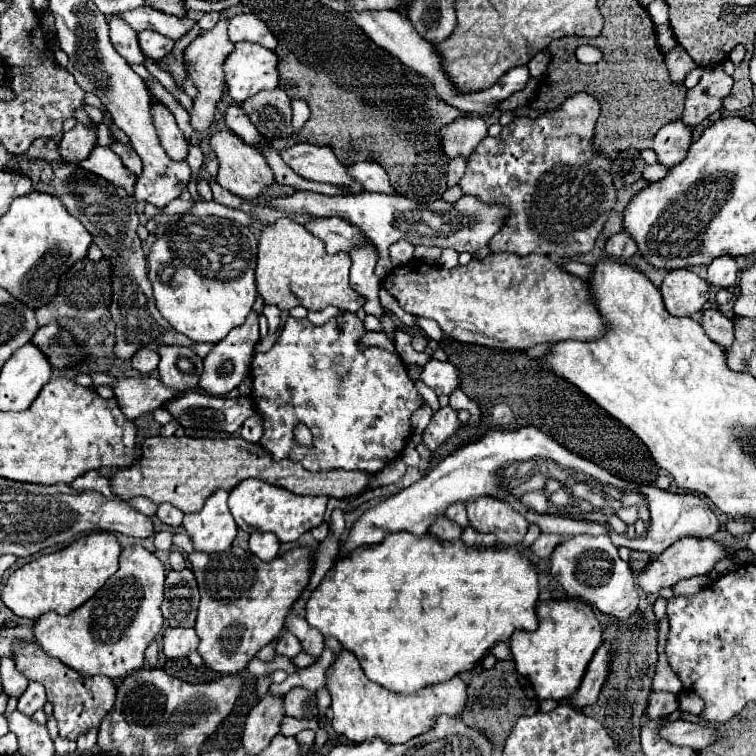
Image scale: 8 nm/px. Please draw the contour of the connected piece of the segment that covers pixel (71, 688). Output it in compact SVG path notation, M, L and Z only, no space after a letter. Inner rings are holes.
M18 643L16 651L14 651L14 661L18 665L18 669L30 679L30 681L38 681L46 687L46 695L48 701L54 707L54 717L58 721L58 729L62 737L68 739L78 739L82 733L86 733L86 729L90 727L98 727L102 717L112 709L114 705L114 693L116 687L112 683L112 679L96 675L96 677L84 677L78 671L66 667L62 661L58 661L56 657L46 655L38 643Z

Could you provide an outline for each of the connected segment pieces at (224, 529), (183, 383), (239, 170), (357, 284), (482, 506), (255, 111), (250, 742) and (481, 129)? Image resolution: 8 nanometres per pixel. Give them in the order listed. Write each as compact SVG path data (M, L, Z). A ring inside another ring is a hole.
M218 489L206 499L198 513L184 515L184 529L198 551L216 553L230 547L238 527L228 511L228 493Z
M164 345L158 349L158 355L158 373L162 383L182 391L196 389L198 375L202 373L202 359L192 349Z
M220 131L210 139L210 149L214 151L214 155L220 161L220 169L216 175L216 181L228 189L230 193L242 197L242 199L256 199L264 193L266 187L270 187L272 183L276 183L274 179L274 171L270 169L270 165L266 163L266 159L262 157L262 153L250 145L246 145L240 137L236 137L232 131Z
M362 247L362 249L354 249L354 253L350 257L352 257L352 267L350 267L352 289L360 297L364 297L364 311L368 315L382 319L386 315L386 311L378 301L380 279L374 275L378 251L374 247Z
M476 497L466 509L470 525L482 533L494 533L502 545L520 543L530 525L522 513L494 497Z
M282 89L260 91L244 101L244 113L266 139L288 139L294 135L290 99Z
M268 693L248 713L242 745L250 755L258 755L270 743L270 739L280 733L280 723L284 719L282 699L282 695Z
M460 115L438 131L440 147L448 159L470 159L476 145L488 135L486 121L480 115Z

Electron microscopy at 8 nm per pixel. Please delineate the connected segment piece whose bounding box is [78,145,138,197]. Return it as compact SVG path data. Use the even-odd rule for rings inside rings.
M100 145L94 147L90 157L80 161L78 167L106 179L108 183L112 183L116 187L124 187L126 193L130 193L130 197L134 197L134 185L136 185L138 177L122 165L120 157L112 149L100 147Z

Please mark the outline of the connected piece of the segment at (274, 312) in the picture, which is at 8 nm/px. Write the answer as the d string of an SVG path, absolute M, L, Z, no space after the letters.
M266 305L264 315L266 315L268 323L270 323L270 333L274 333L278 329L278 323L280 323L280 309L276 305Z

